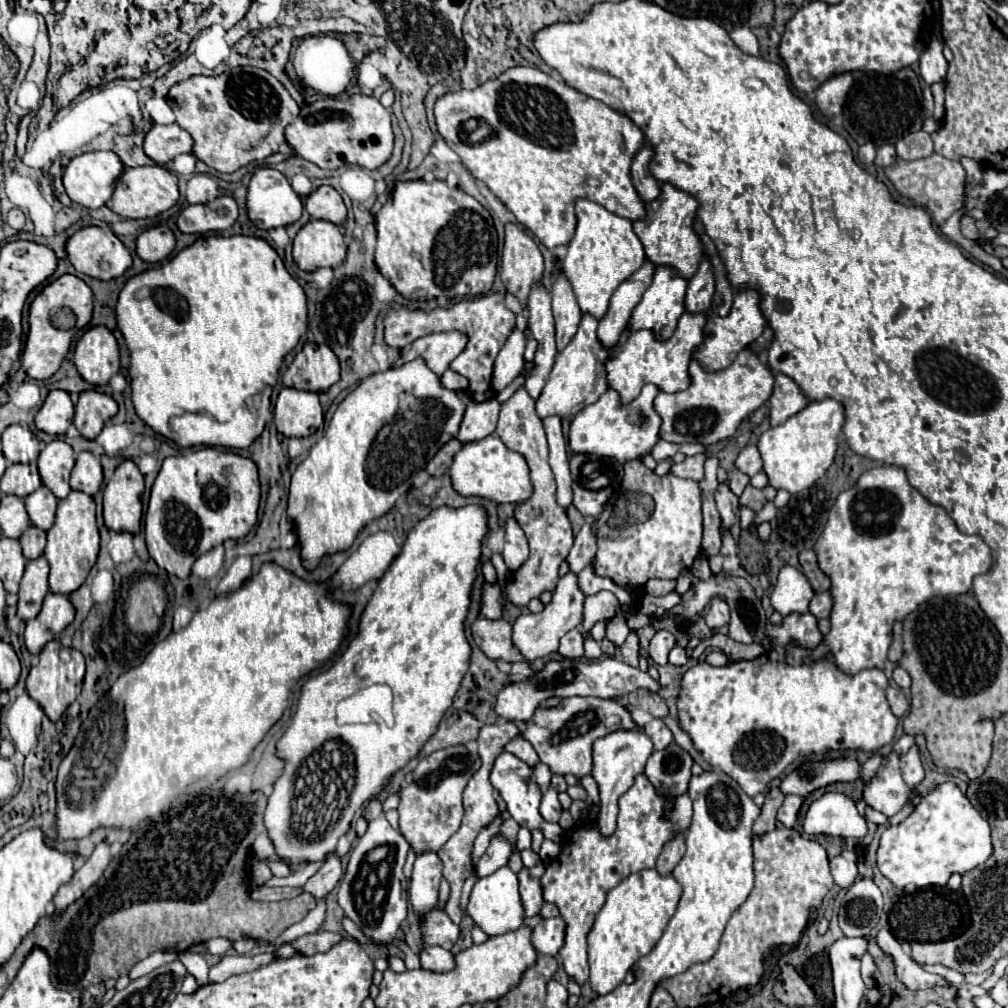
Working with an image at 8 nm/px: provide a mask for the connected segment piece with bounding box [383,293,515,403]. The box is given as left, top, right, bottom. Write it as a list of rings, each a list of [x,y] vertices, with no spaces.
[[[487,293],[479,297],[471,297],[465,301],[455,303],[449,309],[433,309],[429,313],[419,311],[419,309],[389,309],[383,319],[385,325],[385,343],[395,349],[403,349],[405,345],[411,345],[415,339],[427,335],[427,333],[441,333],[441,331],[459,331],[467,335],[467,347],[457,355],[457,359],[451,361],[449,369],[463,375],[469,385],[467,393],[473,401],[481,403],[487,399],[493,399],[497,393],[491,387],[493,379],[493,363],[501,347],[505,345],[507,337],[515,329],[515,313],[507,309],[505,305],[505,295],[503,293]]]

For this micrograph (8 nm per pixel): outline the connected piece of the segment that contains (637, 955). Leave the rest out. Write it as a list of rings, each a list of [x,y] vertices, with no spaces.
[[[643,869],[625,877],[607,893],[607,901],[595,917],[587,935],[589,943],[589,983],[599,995],[611,993],[627,975],[631,965],[647,955],[661,939],[665,925],[673,917],[681,897],[681,885],[671,877],[661,877],[655,869]]]

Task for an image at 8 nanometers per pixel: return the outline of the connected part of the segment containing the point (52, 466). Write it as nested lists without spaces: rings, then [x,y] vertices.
[[[55,439],[45,445],[37,459],[39,475],[43,485],[47,485],[59,499],[69,495],[69,475],[75,465],[75,453],[69,443],[63,439]]]

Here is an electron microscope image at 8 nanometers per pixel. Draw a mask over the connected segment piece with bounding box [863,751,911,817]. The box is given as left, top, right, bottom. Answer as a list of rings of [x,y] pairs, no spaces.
[[[891,751],[883,757],[879,771],[863,787],[863,801],[881,811],[883,815],[895,815],[909,799],[911,789],[905,785],[899,769],[899,755]]]

